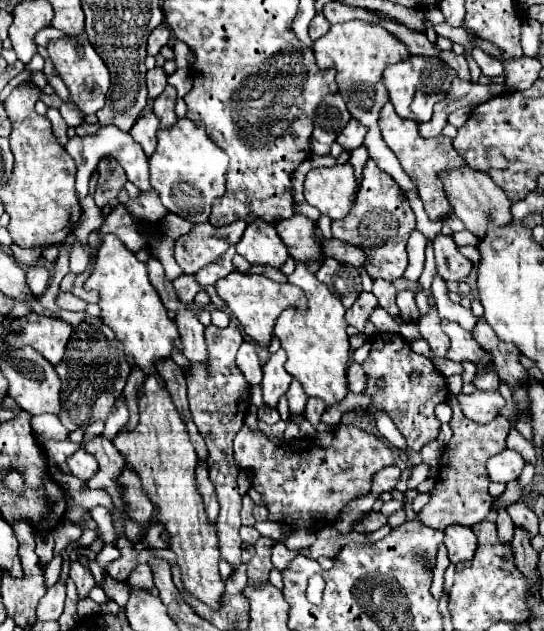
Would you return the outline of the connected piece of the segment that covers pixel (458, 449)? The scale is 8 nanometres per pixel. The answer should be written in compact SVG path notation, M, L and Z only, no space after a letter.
M456 395L448 397L448 403L454 411L452 419L450 419L450 427L452 427L452 439L448 441L448 445L444 447L442 453L442 461L440 461L440 473L436 479L434 489L430 491L430 503L418 513L418 519L438 531L444 531L450 525L466 525L472 527L480 521L486 519L486 515L490 513L490 507L494 503L494 499L488 493L488 473L486 473L486 461L500 453L500 449L506 449L506 437L510 431L508 419L506 417L496 417L494 421L480 425L474 421L468 421L468 417L464 417L462 409L456 405Z

